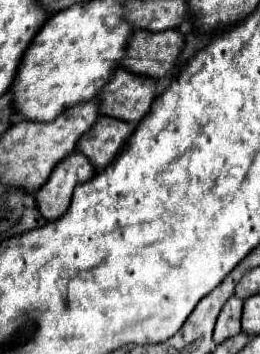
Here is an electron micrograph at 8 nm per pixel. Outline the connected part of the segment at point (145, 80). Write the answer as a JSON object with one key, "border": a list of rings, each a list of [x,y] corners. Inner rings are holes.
{"border":[[[118,67],[100,93],[100,113],[128,123],[140,123],[156,97],[156,79]]]}

